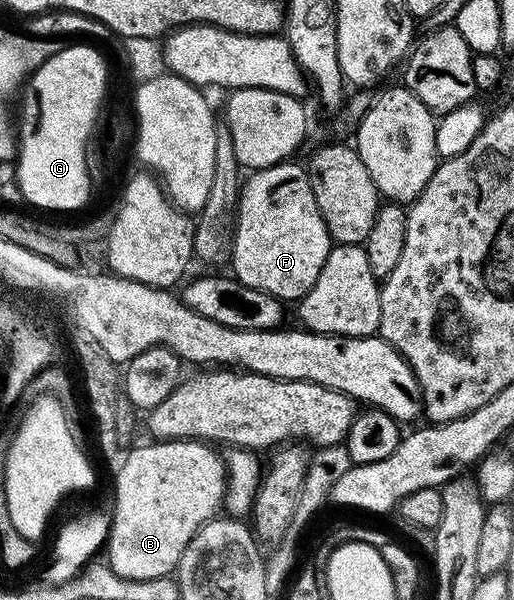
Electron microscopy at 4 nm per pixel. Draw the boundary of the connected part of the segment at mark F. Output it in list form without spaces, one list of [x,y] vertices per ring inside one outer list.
[[[286,160],[275,164],[271,168],[263,168],[262,170],[254,170],[252,173],[240,183],[240,198],[235,205],[235,215],[237,214],[237,224],[235,220],[235,229],[232,231],[232,251],[231,251],[231,270],[232,277],[241,281],[248,288],[259,289],[271,296],[278,298],[285,304],[296,303],[307,292],[311,292],[311,284],[315,284],[315,280],[319,280],[319,272],[323,272],[323,264],[327,264],[327,256],[333,249],[335,243],[329,237],[329,229],[323,220],[323,216],[319,212],[319,204],[315,204],[315,192],[311,192],[311,180],[309,179],[309,171],[304,165],[301,166],[297,160]]]

